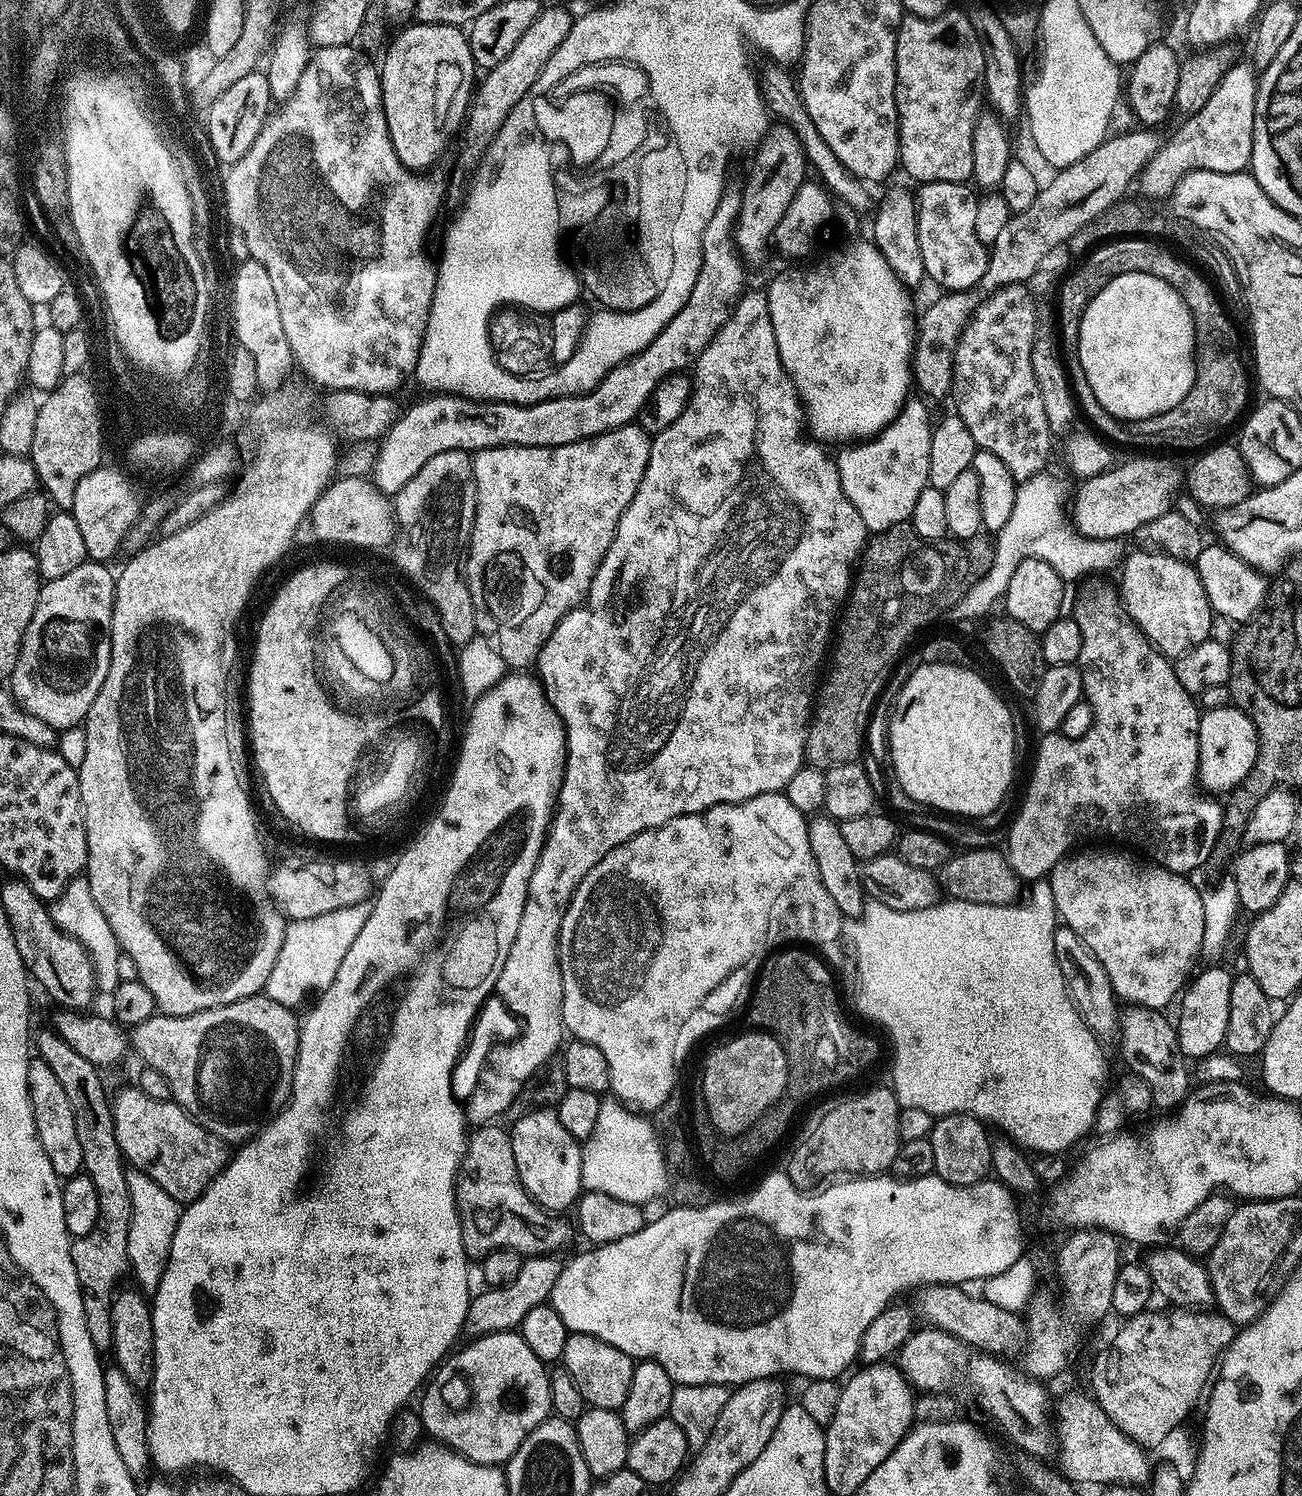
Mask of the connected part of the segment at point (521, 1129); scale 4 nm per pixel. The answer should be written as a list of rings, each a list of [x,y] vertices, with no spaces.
[[[552,1110],[530,1113],[515,1121],[511,1125],[510,1135],[518,1178],[521,1186],[528,1191],[528,1196],[548,1213],[564,1214],[567,1208],[569,1211],[582,1195],[581,1141],[570,1135]]]

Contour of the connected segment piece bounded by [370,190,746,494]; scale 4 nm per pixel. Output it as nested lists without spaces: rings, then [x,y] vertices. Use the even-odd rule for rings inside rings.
[[[732,190],[725,191],[724,197],[718,202],[714,214],[703,221],[704,233],[698,237],[700,253],[702,254],[702,266],[698,270],[698,282],[694,282],[694,290],[690,290],[690,298],[686,298],[686,306],[670,318],[670,322],[638,354],[634,354],[628,360],[624,360],[618,366],[614,366],[604,375],[602,382],[594,390],[583,392],[580,396],[559,396],[546,402],[537,404],[507,404],[497,400],[474,400],[470,396],[453,396],[451,394],[428,394],[425,400],[412,404],[408,409],[401,411],[393,422],[392,427],[379,441],[376,449],[376,461],[372,466],[370,480],[375,484],[379,492],[395,494],[434,458],[434,454],[446,454],[446,450],[462,450],[469,454],[481,452],[484,448],[509,448],[510,446],[534,446],[535,448],[553,448],[554,446],[566,446],[570,442],[585,440],[591,436],[597,436],[603,432],[609,432],[615,428],[621,428],[624,424],[633,423],[639,417],[642,406],[654,394],[654,390],[663,380],[685,371],[684,368],[691,365],[703,354],[706,346],[722,330],[722,326],[736,308],[740,297],[746,291],[744,285],[744,271],[746,265],[735,242],[735,230],[740,216],[741,193]]]

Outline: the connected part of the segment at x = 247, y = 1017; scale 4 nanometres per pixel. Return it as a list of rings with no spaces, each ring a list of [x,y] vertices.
[[[257,994],[242,998],[238,1002],[230,1002],[217,1008],[207,1008],[201,1012],[186,1014],[185,1016],[166,1016],[163,1014],[151,1016],[144,1024],[137,1024],[131,1029],[130,1044],[134,1052],[137,1052],[144,1059],[145,1065],[158,1070],[162,1074],[162,1078],[166,1078],[166,1082],[170,1082],[172,1100],[179,1104],[188,1115],[195,1118],[207,1132],[214,1133],[215,1136],[220,1137],[225,1142],[231,1142],[231,1140],[243,1142],[256,1135],[265,1117],[283,1108],[285,1101],[288,1100],[289,1093],[292,1092],[292,1070],[296,1065],[296,1050],[300,1041],[298,1016],[296,1020],[296,1016],[292,1012],[295,1011],[289,1005],[279,1004],[268,996]]]

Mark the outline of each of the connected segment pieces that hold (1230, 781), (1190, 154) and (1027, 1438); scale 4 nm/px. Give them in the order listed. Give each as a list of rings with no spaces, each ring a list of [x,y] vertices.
[[[1227,706],[1205,711],[1200,717],[1200,729],[1198,730],[1199,783],[1212,794],[1231,792],[1244,781],[1246,774],[1250,774],[1259,749],[1260,739],[1254,722],[1240,708]]]
[[[1251,63],[1232,64],[1229,68],[1227,65],[1214,94],[1210,94],[1210,102],[1206,102],[1198,114],[1183,121],[1184,125],[1173,136],[1172,142],[1165,143],[1140,173],[1138,184],[1144,187],[1145,194],[1171,197],[1181,178],[1191,172],[1230,174],[1245,171],[1252,163],[1254,110],[1259,85],[1257,69]]]
[[[924,1326],[913,1332],[912,1336],[902,1345],[898,1353],[898,1367],[901,1375],[908,1380],[913,1389],[920,1394],[948,1394],[951,1388],[961,1384],[976,1399],[976,1404],[1017,1444],[1021,1453],[1041,1454],[1057,1447],[1058,1440],[1054,1435],[1054,1400],[1048,1397],[1039,1379],[1031,1375],[1023,1376],[1011,1368],[1011,1363],[995,1356],[987,1356],[984,1352],[970,1350],[958,1338],[935,1326]]]

